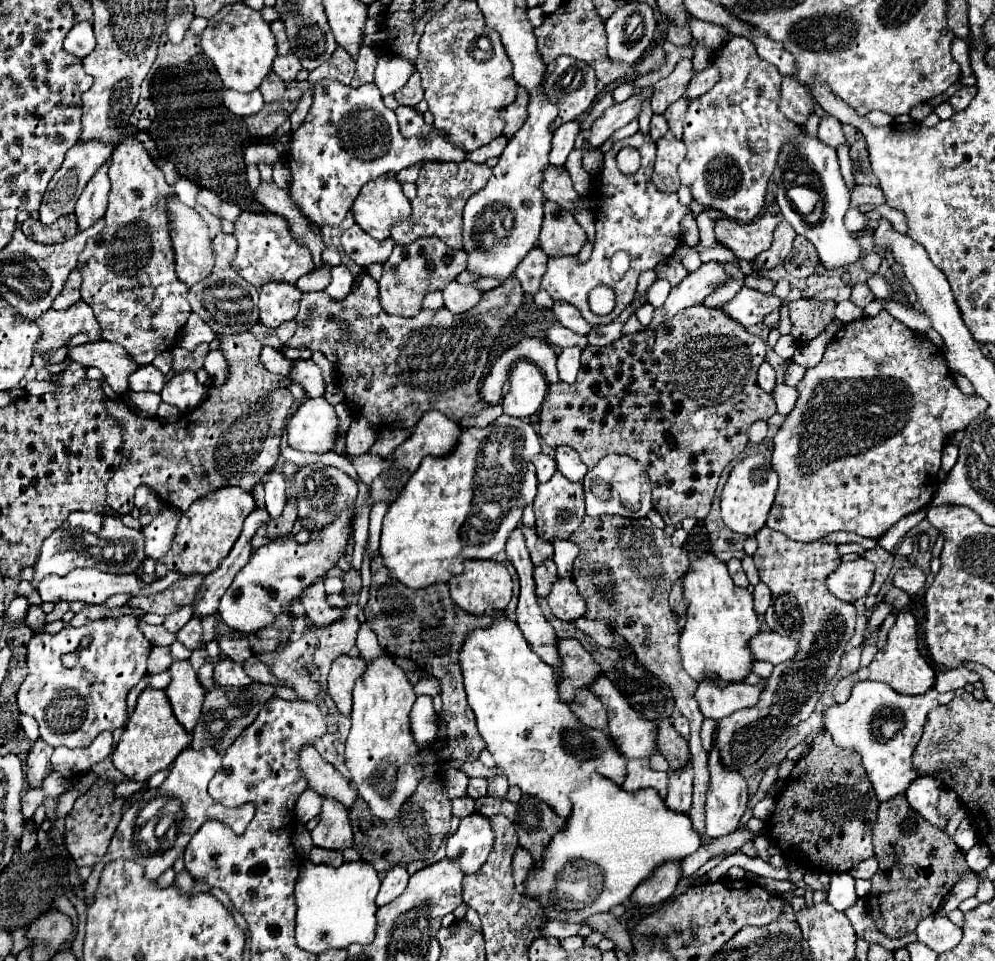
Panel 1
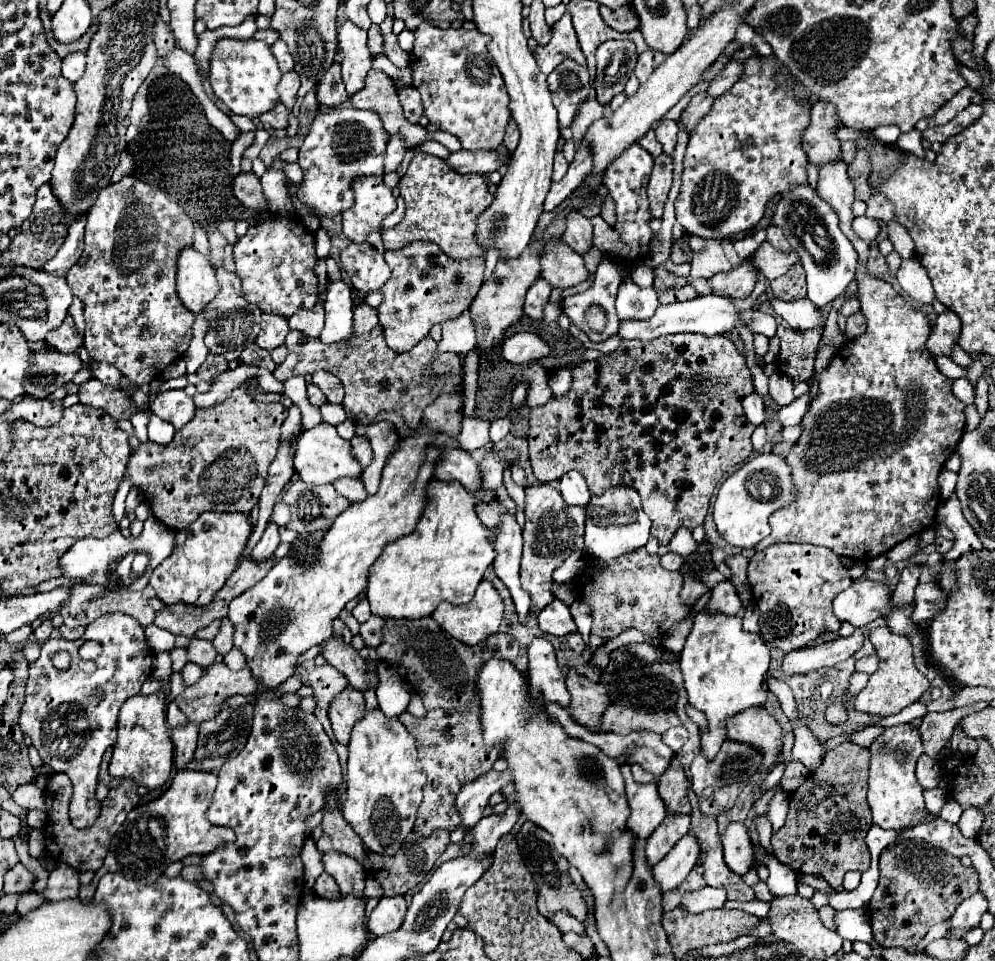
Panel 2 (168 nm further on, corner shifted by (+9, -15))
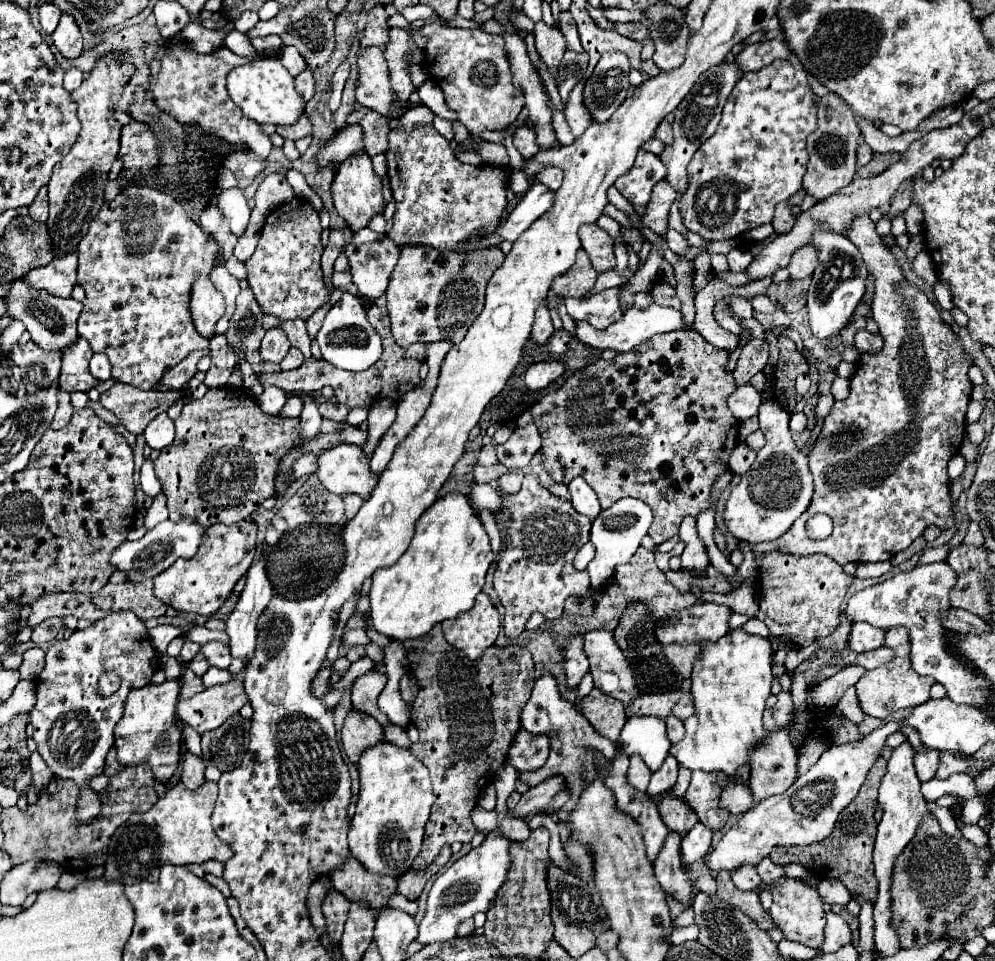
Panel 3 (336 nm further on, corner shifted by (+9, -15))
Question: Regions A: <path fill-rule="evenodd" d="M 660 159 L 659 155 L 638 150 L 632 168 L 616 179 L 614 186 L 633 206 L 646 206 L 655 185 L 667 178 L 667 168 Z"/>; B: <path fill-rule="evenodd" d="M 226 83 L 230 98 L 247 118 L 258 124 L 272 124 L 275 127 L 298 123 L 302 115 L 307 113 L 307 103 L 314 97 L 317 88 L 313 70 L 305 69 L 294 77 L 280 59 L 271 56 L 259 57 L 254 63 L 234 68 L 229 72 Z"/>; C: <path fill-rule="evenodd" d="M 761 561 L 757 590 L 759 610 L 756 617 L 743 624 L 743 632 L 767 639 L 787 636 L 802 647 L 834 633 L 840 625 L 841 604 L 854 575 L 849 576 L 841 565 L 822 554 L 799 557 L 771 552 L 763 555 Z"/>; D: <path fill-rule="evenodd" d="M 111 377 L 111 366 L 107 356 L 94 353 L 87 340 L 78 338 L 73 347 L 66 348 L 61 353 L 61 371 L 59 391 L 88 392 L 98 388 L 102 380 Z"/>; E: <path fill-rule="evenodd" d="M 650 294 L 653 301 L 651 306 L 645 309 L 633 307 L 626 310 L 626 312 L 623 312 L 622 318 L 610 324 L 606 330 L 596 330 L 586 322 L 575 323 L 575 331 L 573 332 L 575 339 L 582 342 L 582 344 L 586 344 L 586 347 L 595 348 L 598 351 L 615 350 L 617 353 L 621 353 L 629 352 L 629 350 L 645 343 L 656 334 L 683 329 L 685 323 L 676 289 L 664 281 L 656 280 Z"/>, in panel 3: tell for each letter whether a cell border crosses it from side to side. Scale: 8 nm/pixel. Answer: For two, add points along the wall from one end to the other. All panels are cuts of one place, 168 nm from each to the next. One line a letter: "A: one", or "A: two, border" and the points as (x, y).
A: one
B: two, border (295, 77), (294, 87), (306, 103)
C: two, border (754, 617), (757, 617), (767, 627), (771, 635)
D: two, border (95, 353), (90, 357), (88, 370), (101, 380)
E: two, border (653, 303), (673, 307), (680, 311)

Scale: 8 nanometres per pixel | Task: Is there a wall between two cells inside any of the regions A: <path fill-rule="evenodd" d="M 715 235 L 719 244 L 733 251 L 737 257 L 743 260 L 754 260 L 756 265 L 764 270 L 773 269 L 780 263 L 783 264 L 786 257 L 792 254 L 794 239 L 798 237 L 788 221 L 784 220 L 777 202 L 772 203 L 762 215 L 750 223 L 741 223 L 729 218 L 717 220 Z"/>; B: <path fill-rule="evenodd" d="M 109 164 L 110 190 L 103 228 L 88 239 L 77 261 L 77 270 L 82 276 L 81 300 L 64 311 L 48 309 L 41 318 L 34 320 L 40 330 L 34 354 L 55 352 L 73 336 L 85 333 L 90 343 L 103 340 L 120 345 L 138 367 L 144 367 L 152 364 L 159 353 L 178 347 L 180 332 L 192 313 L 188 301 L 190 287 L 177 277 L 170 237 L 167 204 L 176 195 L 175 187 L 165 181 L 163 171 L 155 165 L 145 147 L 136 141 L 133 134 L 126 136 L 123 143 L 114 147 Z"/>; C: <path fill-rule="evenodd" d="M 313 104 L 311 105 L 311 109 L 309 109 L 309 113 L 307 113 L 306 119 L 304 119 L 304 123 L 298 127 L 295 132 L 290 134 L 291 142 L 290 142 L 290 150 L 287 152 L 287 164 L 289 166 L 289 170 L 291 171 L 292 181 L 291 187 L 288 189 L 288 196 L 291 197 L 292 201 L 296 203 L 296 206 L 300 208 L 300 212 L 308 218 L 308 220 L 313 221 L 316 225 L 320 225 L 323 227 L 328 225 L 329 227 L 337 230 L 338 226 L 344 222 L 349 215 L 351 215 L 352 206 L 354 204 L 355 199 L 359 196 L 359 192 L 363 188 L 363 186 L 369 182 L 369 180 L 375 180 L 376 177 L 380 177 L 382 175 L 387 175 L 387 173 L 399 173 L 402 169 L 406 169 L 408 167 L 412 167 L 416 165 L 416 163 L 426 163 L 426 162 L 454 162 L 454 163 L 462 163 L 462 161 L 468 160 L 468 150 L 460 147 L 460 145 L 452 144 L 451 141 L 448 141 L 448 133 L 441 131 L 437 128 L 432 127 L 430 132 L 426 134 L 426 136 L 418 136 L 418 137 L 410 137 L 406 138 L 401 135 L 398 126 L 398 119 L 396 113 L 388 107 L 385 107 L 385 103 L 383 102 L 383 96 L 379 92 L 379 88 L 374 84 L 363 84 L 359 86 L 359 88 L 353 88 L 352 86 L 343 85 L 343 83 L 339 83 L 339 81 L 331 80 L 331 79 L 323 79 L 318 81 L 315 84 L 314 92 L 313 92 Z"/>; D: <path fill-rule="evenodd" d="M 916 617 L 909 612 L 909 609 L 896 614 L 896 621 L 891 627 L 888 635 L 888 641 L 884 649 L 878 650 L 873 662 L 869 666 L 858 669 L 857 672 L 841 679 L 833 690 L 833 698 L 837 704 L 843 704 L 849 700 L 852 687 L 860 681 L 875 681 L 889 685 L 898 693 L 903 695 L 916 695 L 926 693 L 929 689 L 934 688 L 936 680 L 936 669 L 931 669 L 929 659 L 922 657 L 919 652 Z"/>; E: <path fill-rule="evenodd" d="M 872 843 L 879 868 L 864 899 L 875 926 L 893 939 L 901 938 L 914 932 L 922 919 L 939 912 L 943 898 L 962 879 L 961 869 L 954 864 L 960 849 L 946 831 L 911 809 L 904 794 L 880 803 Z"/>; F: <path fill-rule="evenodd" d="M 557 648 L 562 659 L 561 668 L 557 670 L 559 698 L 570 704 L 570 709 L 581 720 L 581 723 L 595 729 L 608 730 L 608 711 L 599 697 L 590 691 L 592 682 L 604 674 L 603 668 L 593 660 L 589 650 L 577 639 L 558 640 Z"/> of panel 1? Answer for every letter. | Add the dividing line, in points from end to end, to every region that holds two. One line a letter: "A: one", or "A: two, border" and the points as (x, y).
A: two, border (783, 220), (774, 229), (770, 247), (763, 250), (754, 260)
B: two, border (81, 300), (92, 310), (98, 323), (101, 339)
C: one
D: one
E: one
F: two, border (589, 688), (581, 688), (574, 695), (570, 704)

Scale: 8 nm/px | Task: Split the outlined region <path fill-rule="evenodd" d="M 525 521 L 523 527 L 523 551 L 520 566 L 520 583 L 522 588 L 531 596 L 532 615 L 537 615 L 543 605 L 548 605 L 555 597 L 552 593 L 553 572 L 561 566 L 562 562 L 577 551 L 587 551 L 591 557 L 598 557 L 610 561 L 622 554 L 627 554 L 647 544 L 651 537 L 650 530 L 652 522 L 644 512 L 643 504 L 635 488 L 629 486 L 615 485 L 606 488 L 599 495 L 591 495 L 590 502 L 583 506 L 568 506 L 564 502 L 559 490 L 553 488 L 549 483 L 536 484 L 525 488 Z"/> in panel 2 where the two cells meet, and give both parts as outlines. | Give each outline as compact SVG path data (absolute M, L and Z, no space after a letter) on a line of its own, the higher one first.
M549 483L525 488L525 521L523 527L523 551L520 566L520 583L531 596L532 615L537 615L543 605L555 597L552 593L553 572L562 562L577 551L585 551L584 533L586 509L583 506L568 506L559 490Z
M615 485L599 495L591 495L585 507L585 551L591 557L610 561L647 544L651 537L652 522L644 512L643 504L635 488Z

